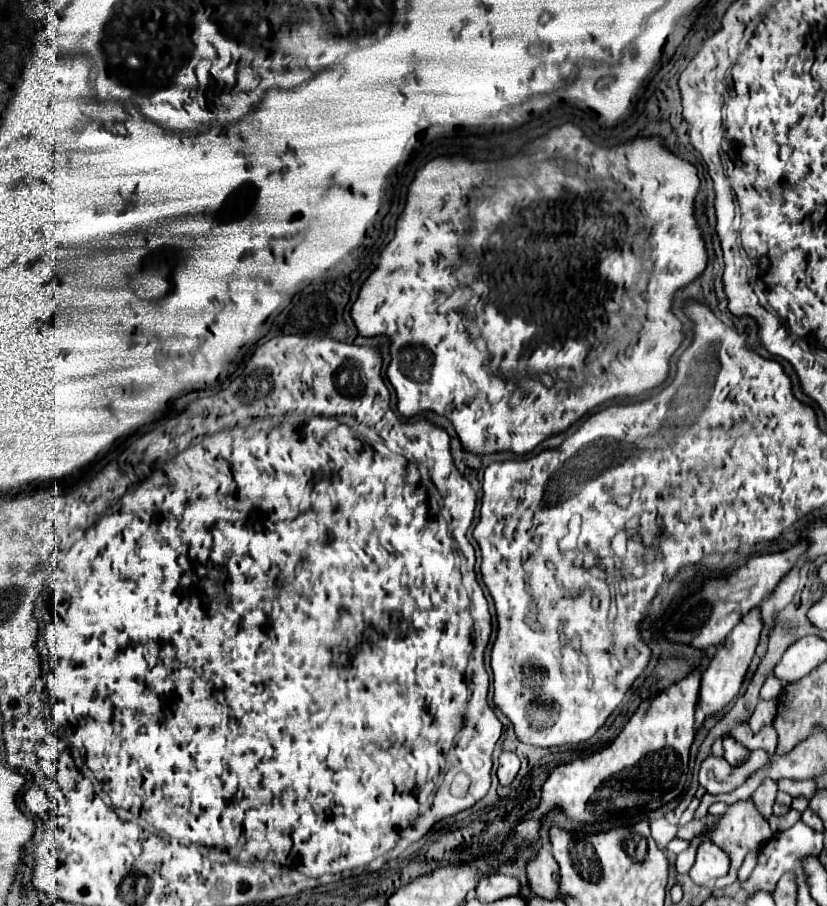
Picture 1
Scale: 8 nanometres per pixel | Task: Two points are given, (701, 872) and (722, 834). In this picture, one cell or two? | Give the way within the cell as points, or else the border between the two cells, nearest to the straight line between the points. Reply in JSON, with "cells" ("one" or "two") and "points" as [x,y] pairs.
{"cells":"two","points":[[705,838],[713,842],[714,845],[719,846],[719,848],[722,848],[731,859],[729,873],[713,883]]}

